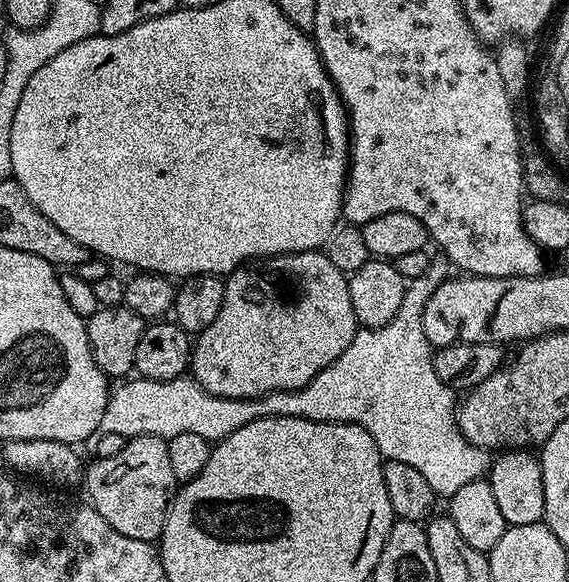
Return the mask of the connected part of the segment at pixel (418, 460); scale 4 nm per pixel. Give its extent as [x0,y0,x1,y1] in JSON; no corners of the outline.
[100,251,490,499]

